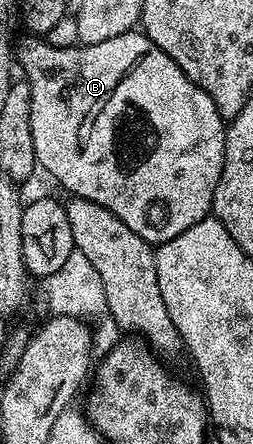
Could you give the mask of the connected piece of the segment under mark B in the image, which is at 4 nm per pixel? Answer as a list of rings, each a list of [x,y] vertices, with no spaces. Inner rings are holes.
[[[131,32],[112,36],[112,40],[100,40],[100,44],[73,44],[74,46],[49,46],[49,41],[39,40],[37,37],[27,37],[22,47],[17,47],[16,62],[22,65],[25,81],[32,88],[32,144],[36,144],[36,160],[41,169],[46,169],[60,185],[67,191],[67,195],[92,200],[108,212],[120,216],[136,236],[151,244],[170,242],[180,232],[192,228],[200,220],[204,220],[211,213],[214,204],[216,184],[224,168],[224,152],[226,151],[227,123],[220,116],[216,104],[212,104],[212,96],[201,90],[196,84],[184,76],[184,72],[164,53],[145,33]]]

